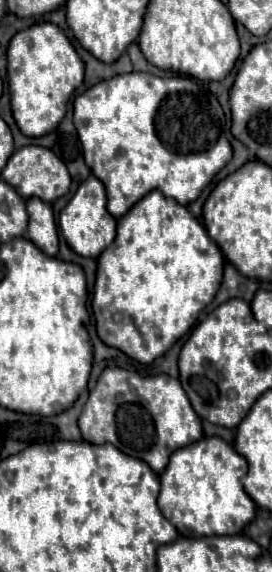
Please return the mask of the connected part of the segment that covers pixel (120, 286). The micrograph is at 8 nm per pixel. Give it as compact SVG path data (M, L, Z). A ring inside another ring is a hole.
M153 190L119 218L115 242L99 256L93 292L93 314L99 338L141 364L153 362L193 328L199 312L213 300L223 278L223 264L223 252L211 242L203 224L185 206L179 206L161 190Z

